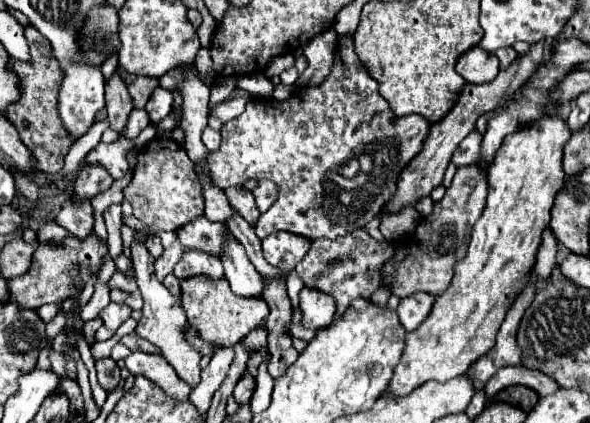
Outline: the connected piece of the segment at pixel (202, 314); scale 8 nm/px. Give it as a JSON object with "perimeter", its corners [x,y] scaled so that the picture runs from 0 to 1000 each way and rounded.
{"perimeter":[[[320,655],[317,664],[307,664],[310,707],[307,726],[317,740],[317,764],[334,773],[337,792],[364,811],[371,820],[395,820],[398,806],[408,806],[422,783],[446,768],[456,740],[453,712],[439,712],[439,702],[405,702],[392,693],[392,678],[385,674],[385,660],[375,655],[371,664],[351,664],[351,655]]]}

